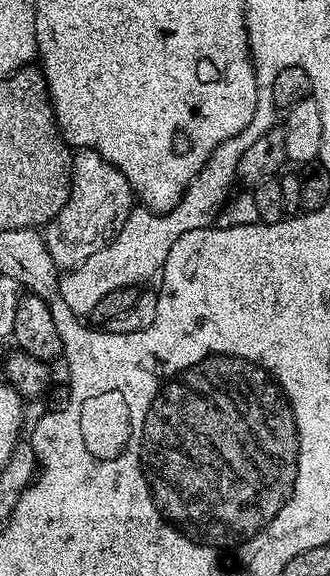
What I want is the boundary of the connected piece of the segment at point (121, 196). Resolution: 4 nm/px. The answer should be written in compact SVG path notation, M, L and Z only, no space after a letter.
M77 149L72 156L72 187L68 202L43 227L44 243L58 268L80 266L94 256L116 231L126 224L134 209L132 186L117 166L112 166L96 150Z

